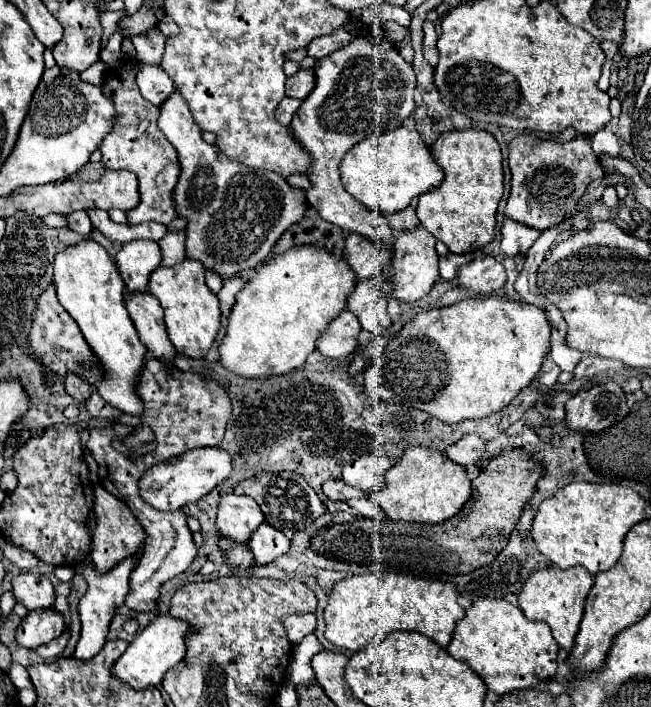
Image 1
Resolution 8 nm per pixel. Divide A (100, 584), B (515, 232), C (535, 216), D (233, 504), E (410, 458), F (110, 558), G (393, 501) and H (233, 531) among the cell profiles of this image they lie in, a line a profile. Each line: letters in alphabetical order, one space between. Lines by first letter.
A
B
C
D H
E G
F

